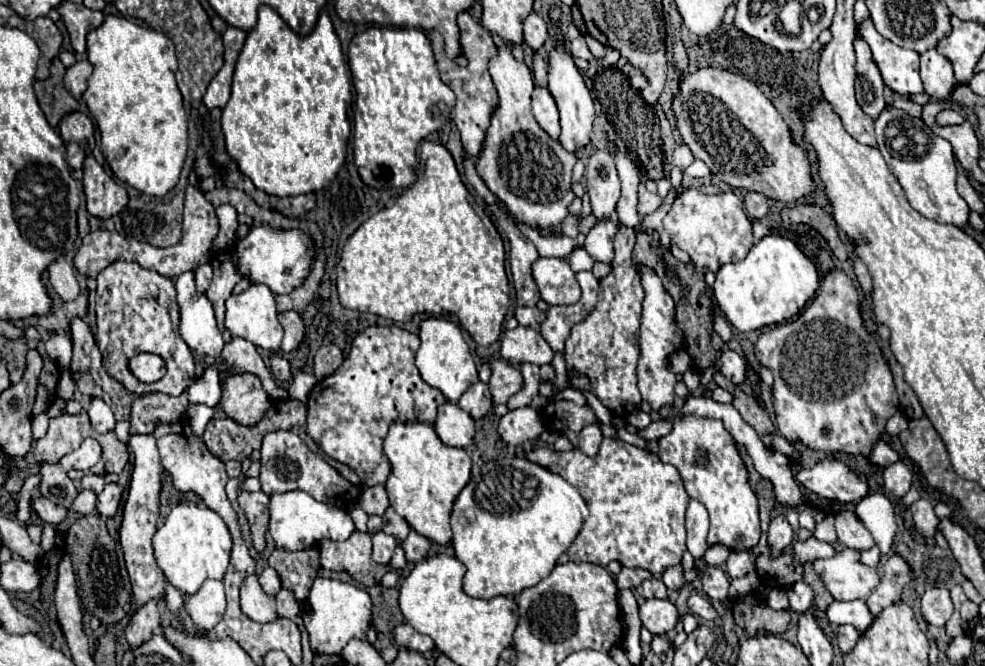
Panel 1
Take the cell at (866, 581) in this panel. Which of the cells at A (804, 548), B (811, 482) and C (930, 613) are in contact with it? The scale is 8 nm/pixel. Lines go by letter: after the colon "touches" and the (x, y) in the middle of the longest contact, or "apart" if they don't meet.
A: touches (827, 557)
B: apart
C: apart

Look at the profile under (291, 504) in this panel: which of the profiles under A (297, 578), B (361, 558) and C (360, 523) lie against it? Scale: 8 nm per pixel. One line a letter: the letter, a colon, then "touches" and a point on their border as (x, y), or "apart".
A: touches (296, 550)
B: touches (335, 540)
C: touches (352, 520)

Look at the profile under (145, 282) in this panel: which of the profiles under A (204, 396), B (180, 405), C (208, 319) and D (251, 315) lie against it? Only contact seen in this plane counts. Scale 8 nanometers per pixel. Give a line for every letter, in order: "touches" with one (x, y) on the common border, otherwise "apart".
A: touches (193, 383)
B: touches (160, 392)
C: touches (179, 321)
D: apart

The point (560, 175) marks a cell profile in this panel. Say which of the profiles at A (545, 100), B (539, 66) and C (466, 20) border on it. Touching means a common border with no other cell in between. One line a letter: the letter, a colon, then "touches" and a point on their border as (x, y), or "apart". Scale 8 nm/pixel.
A: touches (537, 120)
B: touches (533, 73)
C: touches (496, 95)

